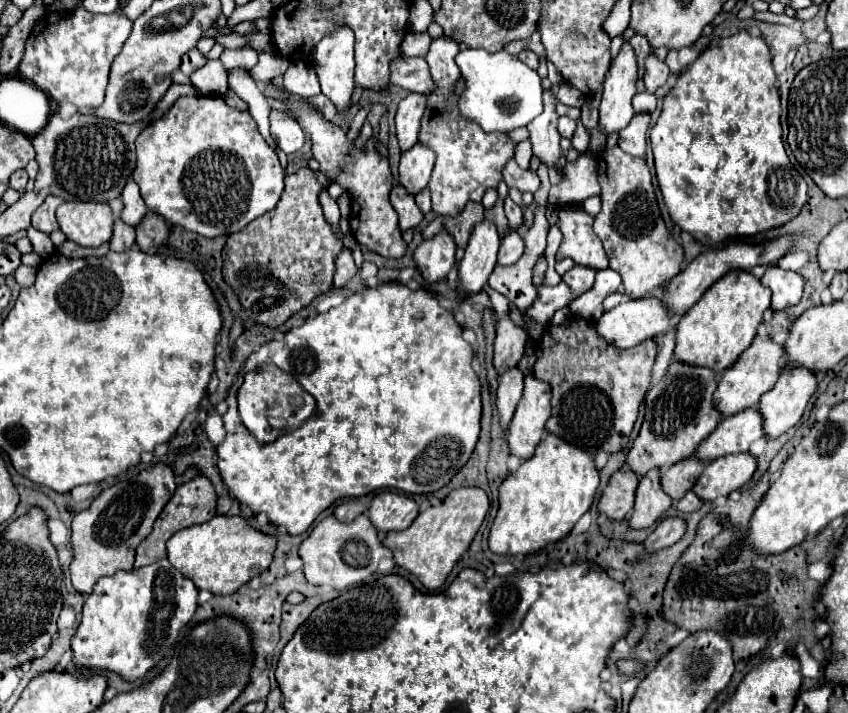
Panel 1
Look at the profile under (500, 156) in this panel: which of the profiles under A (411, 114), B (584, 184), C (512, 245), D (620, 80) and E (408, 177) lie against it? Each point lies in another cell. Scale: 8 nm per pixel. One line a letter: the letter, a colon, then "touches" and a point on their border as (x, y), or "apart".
A: touches (421, 117)
B: apart
C: apart
D: apart
E: touches (434, 159)

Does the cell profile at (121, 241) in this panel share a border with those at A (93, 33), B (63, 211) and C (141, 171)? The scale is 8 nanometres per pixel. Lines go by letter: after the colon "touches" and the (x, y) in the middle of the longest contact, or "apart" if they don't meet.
A: apart
B: touches (112, 231)
C: apart

